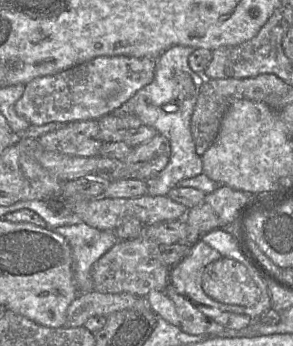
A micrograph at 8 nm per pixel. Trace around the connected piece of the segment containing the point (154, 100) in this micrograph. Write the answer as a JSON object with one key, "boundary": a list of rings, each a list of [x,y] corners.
{"boundary":[[[174,45],[156,59],[153,81],[137,91],[128,101],[110,114],[133,114],[142,124],[153,127],[158,134],[165,136],[171,145],[171,155],[167,166],[154,177],[146,180],[147,195],[167,196],[183,179],[196,177],[203,173],[202,158],[196,153],[190,129],[191,116],[198,94],[205,78],[192,71],[188,64],[189,55],[195,49],[189,46]]]}

